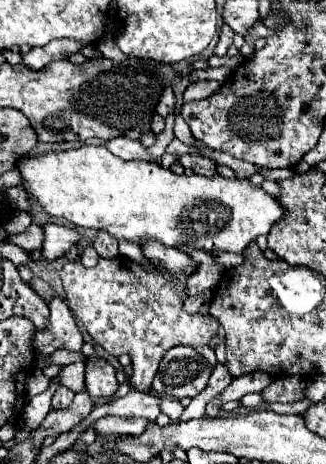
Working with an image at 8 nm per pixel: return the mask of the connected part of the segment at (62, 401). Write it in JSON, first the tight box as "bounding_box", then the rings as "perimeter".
{"bounding_box":[52,388,74,410],"perimeter":[[[58,388],[52,396],[52,410],[58,410],[58,408],[68,408],[68,404],[72,402],[72,396],[74,392],[68,390],[68,388]]]}

